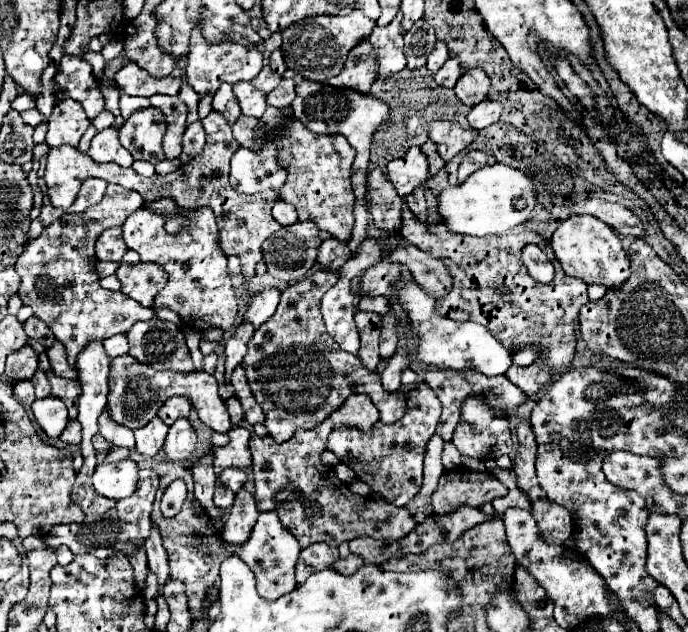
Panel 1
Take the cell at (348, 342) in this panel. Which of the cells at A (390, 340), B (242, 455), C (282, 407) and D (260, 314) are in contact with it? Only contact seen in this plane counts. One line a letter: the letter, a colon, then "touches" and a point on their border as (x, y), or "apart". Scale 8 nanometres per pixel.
A: apart
B: apart
C: touches (325, 324)
D: apart

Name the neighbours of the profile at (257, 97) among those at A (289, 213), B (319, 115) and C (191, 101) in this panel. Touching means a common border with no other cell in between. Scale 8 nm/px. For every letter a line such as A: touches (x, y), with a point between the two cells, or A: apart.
A: apart
B: apart
C: apart

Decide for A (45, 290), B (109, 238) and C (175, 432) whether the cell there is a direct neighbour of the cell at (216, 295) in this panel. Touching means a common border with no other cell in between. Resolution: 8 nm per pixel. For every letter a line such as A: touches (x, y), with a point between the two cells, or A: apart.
A: touches (131, 214)
B: touches (123, 238)
C: apart

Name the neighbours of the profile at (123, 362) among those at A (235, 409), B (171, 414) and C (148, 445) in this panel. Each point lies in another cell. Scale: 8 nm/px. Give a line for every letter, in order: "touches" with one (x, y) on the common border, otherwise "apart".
A: touches (228, 414)
B: touches (172, 397)
C: touches (145, 424)

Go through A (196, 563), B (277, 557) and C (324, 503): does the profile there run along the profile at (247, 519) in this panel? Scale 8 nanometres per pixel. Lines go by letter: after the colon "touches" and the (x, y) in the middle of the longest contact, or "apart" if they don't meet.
A: touches (221, 536)
B: touches (248, 535)
C: touches (255, 505)

